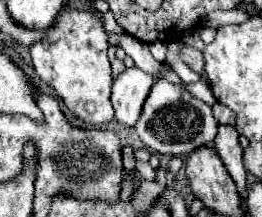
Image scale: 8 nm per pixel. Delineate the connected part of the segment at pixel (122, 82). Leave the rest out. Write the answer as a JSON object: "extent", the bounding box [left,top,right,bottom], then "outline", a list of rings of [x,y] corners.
{"extent":[112,67,154,127],"outline":[[[128,67],[114,79],[112,107],[118,121],[126,121],[128,127],[134,125],[152,83],[154,79],[138,67]]]}

